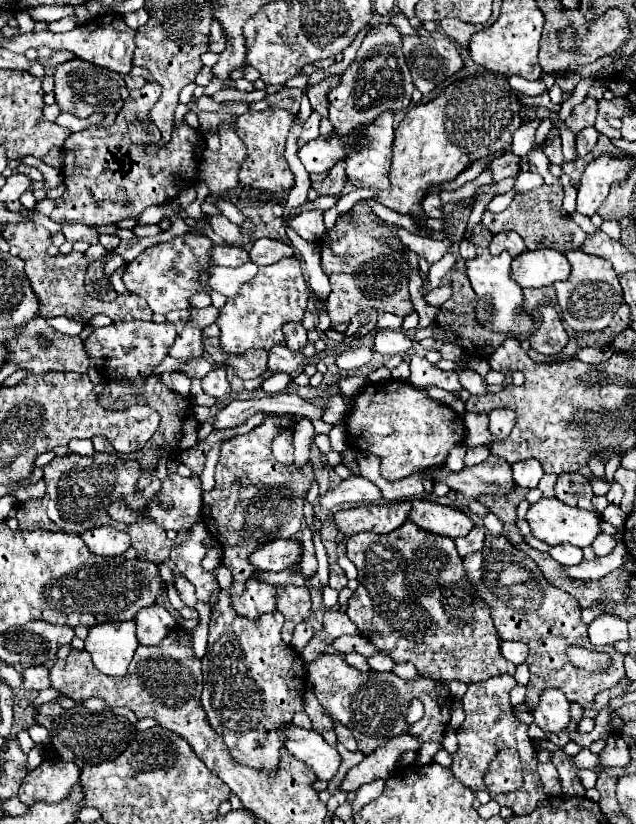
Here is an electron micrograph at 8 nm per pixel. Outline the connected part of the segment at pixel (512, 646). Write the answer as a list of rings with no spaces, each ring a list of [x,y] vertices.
[[[501,642],[501,654],[507,662],[513,662],[519,666],[525,662],[527,648],[523,642]]]

